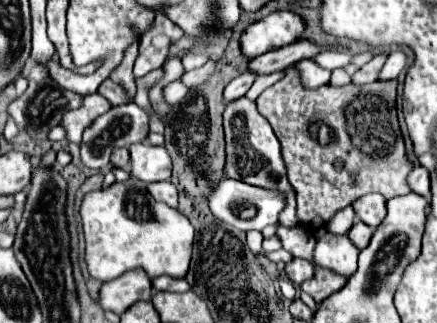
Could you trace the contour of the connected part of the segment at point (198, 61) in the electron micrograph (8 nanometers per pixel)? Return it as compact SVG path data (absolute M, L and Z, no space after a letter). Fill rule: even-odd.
M186 53L184 59L182 59L186 71L196 69L196 67L202 67L206 61L208 61L208 57L206 57L206 55L200 55L200 53Z

